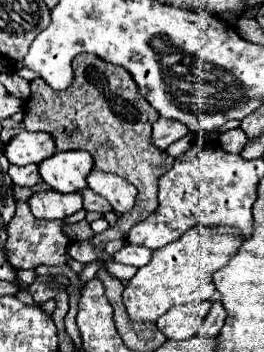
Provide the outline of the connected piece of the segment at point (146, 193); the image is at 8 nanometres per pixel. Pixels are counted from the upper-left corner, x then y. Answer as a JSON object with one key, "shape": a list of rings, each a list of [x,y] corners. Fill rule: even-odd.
{"shape":[[[84,52],[72,60],[72,70],[74,80],[64,92],[48,88],[42,78],[30,82],[30,98],[24,102],[24,128],[52,134],[58,150],[90,152],[98,170],[122,176],[138,188],[138,200],[132,212],[122,214],[108,230],[94,234],[92,244],[98,252],[104,252],[108,242],[126,240],[130,228],[158,208],[158,176],[172,168],[174,158],[152,144],[152,124],[160,114],[140,96],[126,68]]]}

